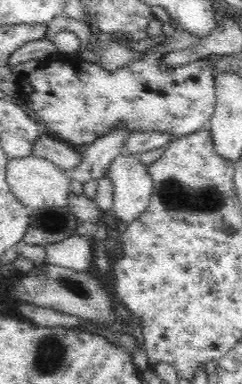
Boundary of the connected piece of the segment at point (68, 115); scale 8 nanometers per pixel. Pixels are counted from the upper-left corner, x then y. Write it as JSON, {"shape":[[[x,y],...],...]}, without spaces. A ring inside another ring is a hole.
{"shape":[[[58,51],[54,56],[52,56],[50,58],[46,58],[42,63],[40,63],[38,65],[38,67],[34,71],[30,72],[29,74],[24,75],[23,78],[20,78],[20,81],[19,81],[19,83],[20,83],[20,85],[19,85],[19,98],[20,98],[20,100],[22,100],[22,101],[24,101],[24,102],[26,102],[26,103],[28,103],[29,105],[32,106],[32,109],[34,109],[34,111],[41,118],[42,127],[45,129],[45,131],[56,133],[56,135],[59,135],[59,137],[57,137],[56,139],[60,139],[62,142],[66,142],[66,143],[70,144],[71,146],[95,142],[96,139],[98,139],[100,136],[106,135],[106,133],[110,133],[110,131],[112,131],[112,129],[114,129],[116,126],[128,126],[128,128],[130,128],[130,130],[132,130],[132,132],[135,132],[135,131],[166,132],[166,133],[170,134],[170,136],[172,136],[172,137],[186,136],[186,135],[190,135],[191,133],[194,133],[196,131],[200,131],[200,129],[203,129],[203,128],[208,126],[210,118],[212,117],[212,114],[214,113],[214,109],[215,109],[215,101],[216,101],[215,81],[214,81],[214,76],[213,76],[213,69],[211,68],[211,61],[215,60],[216,56],[222,56],[222,55],[211,54],[211,55],[208,55],[207,57],[202,57],[202,59],[196,59],[196,61],[190,61],[188,63],[184,63],[184,65],[176,65],[176,67],[170,67],[169,65],[166,65],[165,63],[163,63],[163,61],[161,61],[161,59],[163,58],[163,55],[164,54],[161,54],[161,53],[148,54],[148,55],[145,55],[143,58],[138,58],[137,60],[130,62],[127,66],[120,68],[116,72],[108,72],[108,70],[106,70],[105,68],[102,68],[102,66],[100,66],[100,62],[97,63],[97,64],[94,64],[94,62],[83,60],[79,56],[78,53],[77,54],[63,54],[62,55],[62,53],[60,51]]]}

